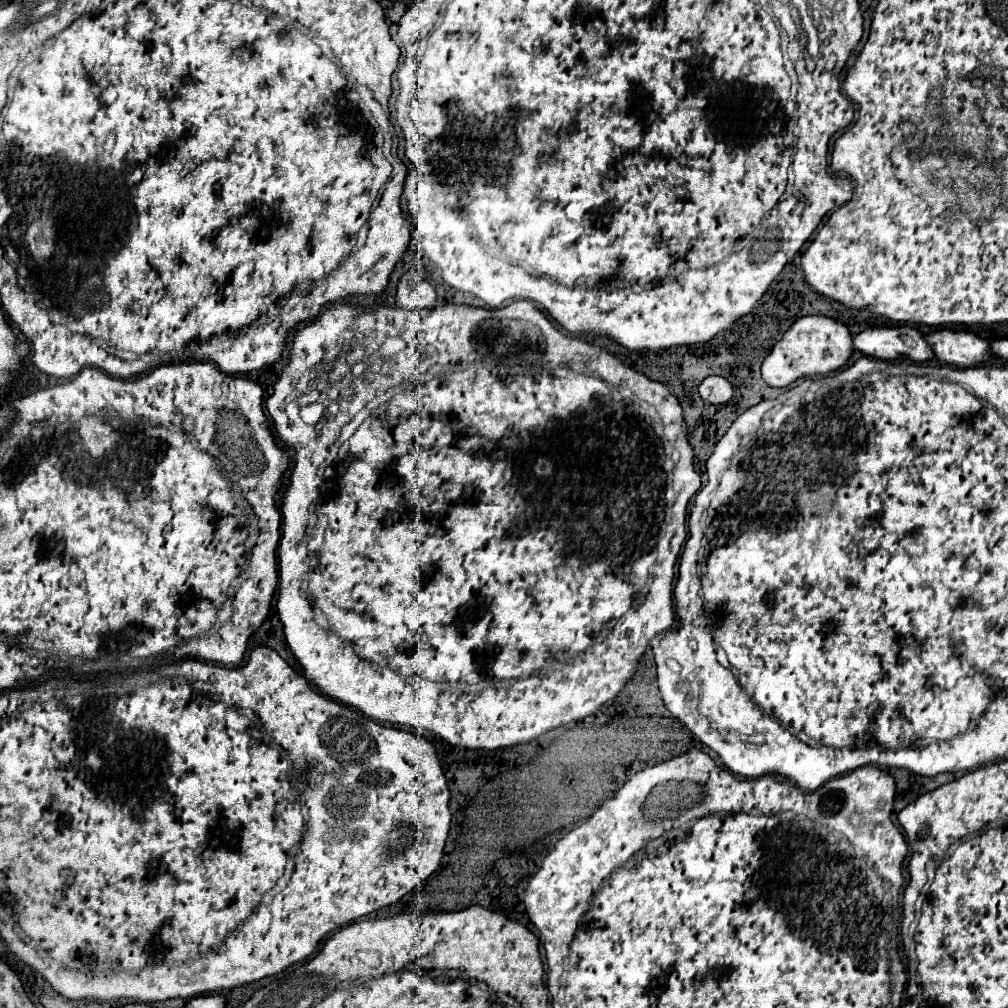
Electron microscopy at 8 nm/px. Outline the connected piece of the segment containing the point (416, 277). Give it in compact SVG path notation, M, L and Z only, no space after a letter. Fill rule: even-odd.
M408 270L398 284L396 306L408 310L430 310L438 306L438 296L432 284L428 284L416 270Z

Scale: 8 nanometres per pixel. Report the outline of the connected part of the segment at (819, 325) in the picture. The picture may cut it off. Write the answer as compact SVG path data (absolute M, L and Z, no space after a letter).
M802 316L798 318L782 336L780 342L772 348L768 358L762 364L762 378L768 386L786 388L800 378L820 376L844 368L854 352L852 334L846 324L828 318L828 316Z

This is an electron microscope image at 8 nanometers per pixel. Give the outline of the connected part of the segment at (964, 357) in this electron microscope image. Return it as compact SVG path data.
M936 330L926 336L926 342L934 348L936 358L950 366L976 366L994 358L990 342L964 330Z

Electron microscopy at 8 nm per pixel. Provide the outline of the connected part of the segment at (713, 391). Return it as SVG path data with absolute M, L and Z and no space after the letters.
M708 376L698 386L698 392L704 402L718 406L718 404L726 404L732 398L732 384L722 376Z

